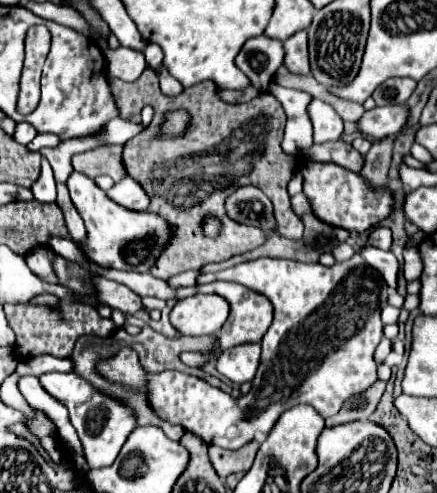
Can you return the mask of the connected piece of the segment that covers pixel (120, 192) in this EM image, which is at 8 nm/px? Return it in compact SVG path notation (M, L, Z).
M130 177L118 181L112 189L106 191L106 195L130 211L144 211L148 207L148 195L144 195L144 189L138 187L138 183Z

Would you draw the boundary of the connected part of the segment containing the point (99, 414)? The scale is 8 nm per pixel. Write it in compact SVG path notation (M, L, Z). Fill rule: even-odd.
M44 373L44 375L40 375L40 383L50 395L54 395L60 403L64 403L68 407L70 423L74 425L74 429L80 437L84 459L86 459L88 467L98 469L98 467L112 465L114 459L118 457L120 447L124 445L126 437L136 427L134 413L128 407L124 407L122 403L94 391L92 385L84 383L84 379L80 379L78 375L72 375L72 373Z

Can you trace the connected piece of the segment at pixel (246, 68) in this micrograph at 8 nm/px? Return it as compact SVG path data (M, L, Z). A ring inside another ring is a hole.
M260 35L244 43L244 49L240 51L236 65L250 77L252 85L264 93L268 89L268 83L280 69L282 57L284 57L284 43Z

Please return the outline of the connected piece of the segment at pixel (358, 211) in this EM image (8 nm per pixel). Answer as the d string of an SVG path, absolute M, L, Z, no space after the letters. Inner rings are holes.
M308 161L302 167L302 175L304 175L304 195L308 197L314 215L332 227L364 233L376 227L386 217L390 217L394 211L394 193L388 189L388 185L374 187L360 173L348 171L336 163Z

